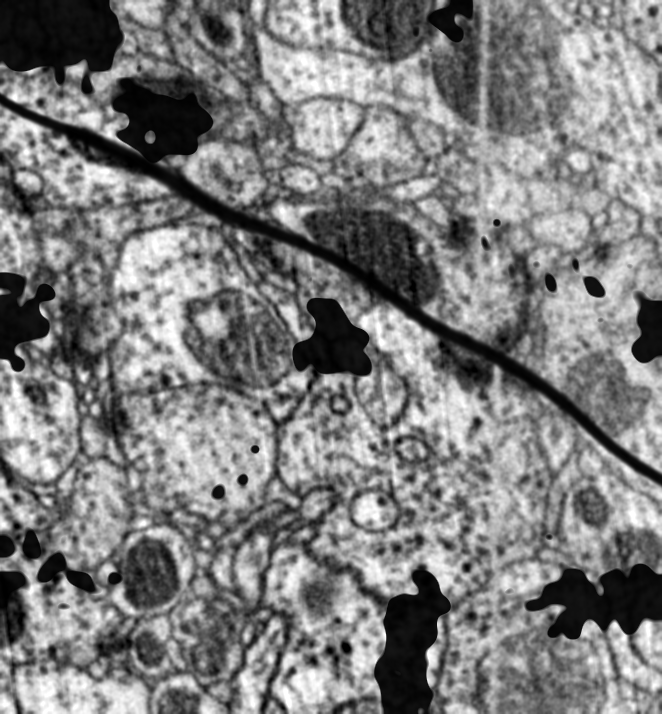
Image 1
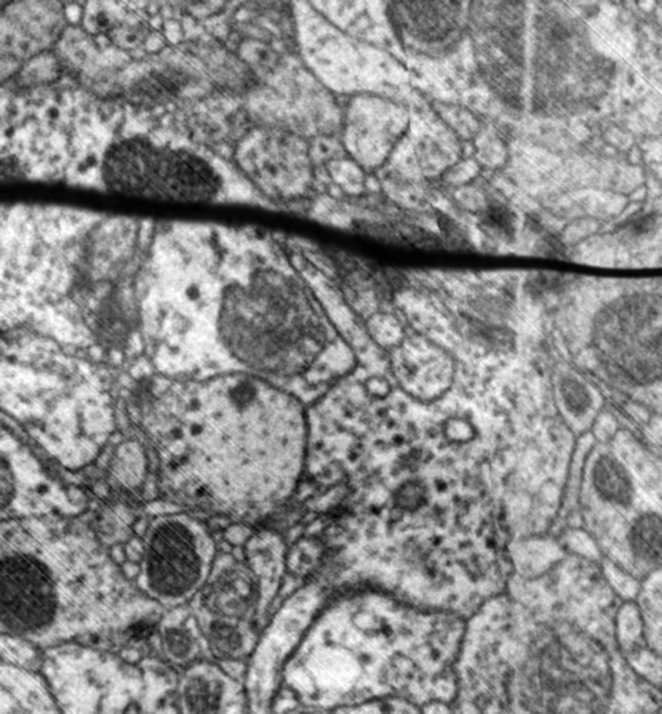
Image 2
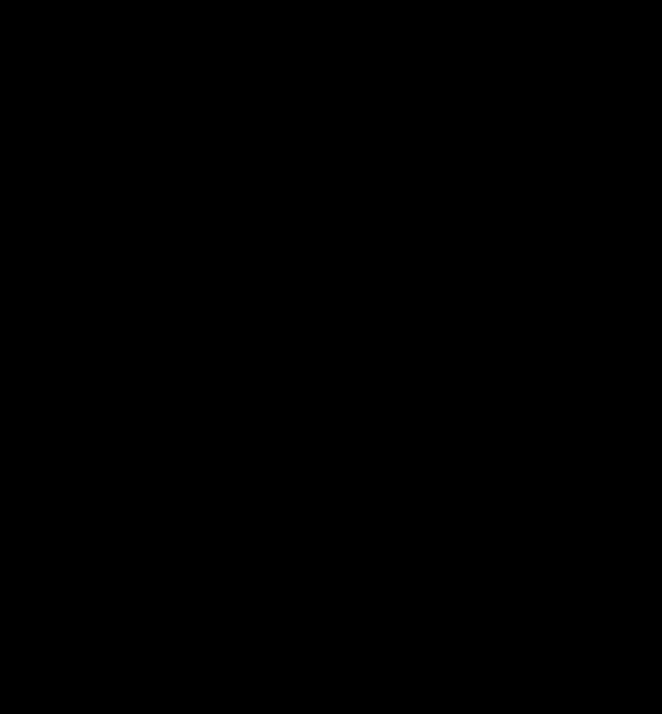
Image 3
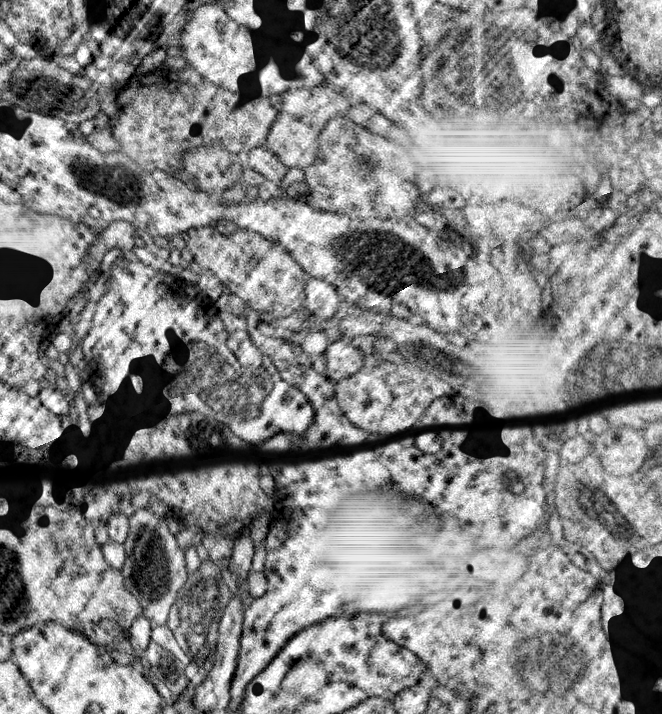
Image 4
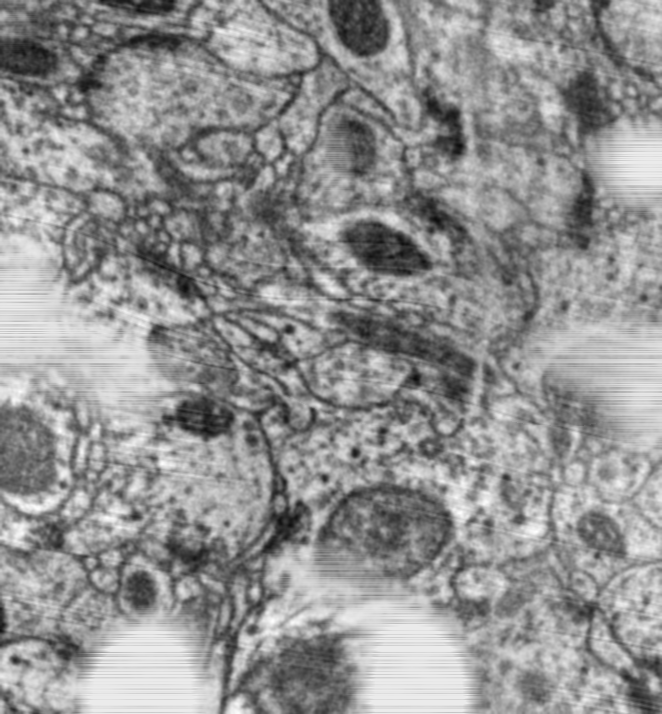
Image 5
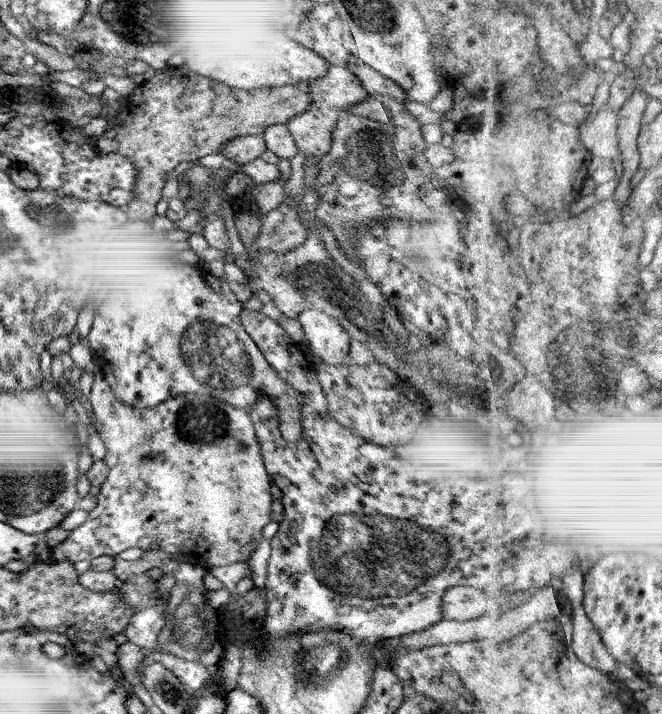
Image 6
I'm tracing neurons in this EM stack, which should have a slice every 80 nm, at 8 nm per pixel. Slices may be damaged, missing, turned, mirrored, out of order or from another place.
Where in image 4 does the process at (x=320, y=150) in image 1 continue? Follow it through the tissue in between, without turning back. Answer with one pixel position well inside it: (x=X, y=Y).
(x=293, y=140)

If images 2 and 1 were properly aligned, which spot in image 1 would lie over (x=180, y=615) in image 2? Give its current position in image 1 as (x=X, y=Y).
(x=153, y=632)

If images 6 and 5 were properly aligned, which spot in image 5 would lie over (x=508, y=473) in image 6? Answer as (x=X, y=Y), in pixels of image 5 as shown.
(x=514, y=450)

